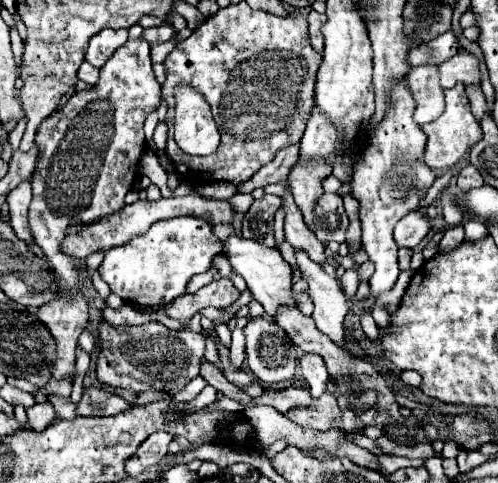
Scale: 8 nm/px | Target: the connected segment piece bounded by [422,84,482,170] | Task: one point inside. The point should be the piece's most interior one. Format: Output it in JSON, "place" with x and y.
{"place":[456,131]}

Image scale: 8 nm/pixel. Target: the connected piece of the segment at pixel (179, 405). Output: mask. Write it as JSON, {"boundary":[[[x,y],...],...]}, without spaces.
{"boundary":[[[206,386],[192,402],[174,402],[172,406],[176,408],[176,410],[186,410],[186,412],[198,412],[198,410],[202,410],[202,408],[206,408],[208,404],[212,404],[212,402],[216,402],[216,394],[218,394],[218,390],[216,388],[212,388],[212,386]]]}

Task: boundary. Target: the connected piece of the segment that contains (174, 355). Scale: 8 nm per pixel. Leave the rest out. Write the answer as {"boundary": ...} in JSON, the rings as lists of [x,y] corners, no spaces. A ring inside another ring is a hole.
{"boundary":[[[102,322],[98,328],[100,338],[100,354],[96,362],[96,378],[102,384],[114,386],[114,388],[128,388],[134,392],[144,390],[180,390],[184,388],[192,378],[200,374],[200,360],[204,356],[204,336],[190,332],[190,330],[168,330],[160,322],[140,324],[140,326],[112,326],[108,322]]]}

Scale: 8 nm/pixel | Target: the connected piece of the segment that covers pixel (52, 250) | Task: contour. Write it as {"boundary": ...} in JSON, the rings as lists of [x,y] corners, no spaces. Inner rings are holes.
{"boundary":[[[142,38],[128,40],[120,46],[114,56],[104,64],[100,70],[100,80],[94,88],[76,92],[62,108],[56,108],[36,130],[36,148],[38,148],[38,162],[36,172],[32,176],[32,204],[30,204],[30,228],[36,238],[36,244],[44,250],[48,264],[54,272],[60,274],[62,286],[68,286],[72,292],[74,302],[70,304],[60,288],[60,296],[50,304],[38,310],[38,320],[50,330],[52,338],[56,340],[56,358],[52,364],[52,378],[76,378],[76,344],[78,336],[88,324],[88,306],[84,296],[78,290],[78,270],[72,264],[72,256],[64,256],[60,252],[60,244],[66,236],[66,228],[74,224],[74,220],[82,220],[84,224],[92,224],[108,214],[114,214],[124,208],[124,196],[128,190],[134,188],[136,174],[138,174],[138,160],[144,152],[144,120],[150,112],[154,112],[160,104],[160,84],[154,78],[152,62],[150,62],[150,44]]]}

